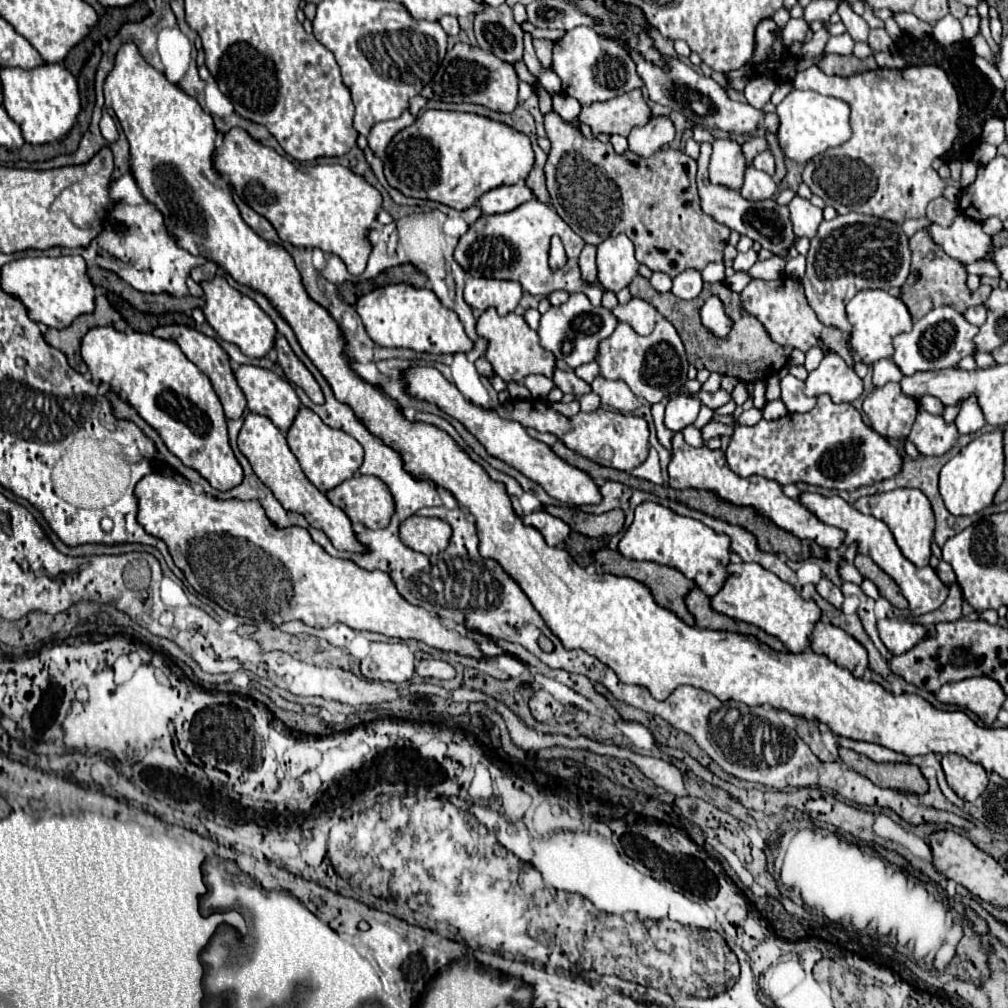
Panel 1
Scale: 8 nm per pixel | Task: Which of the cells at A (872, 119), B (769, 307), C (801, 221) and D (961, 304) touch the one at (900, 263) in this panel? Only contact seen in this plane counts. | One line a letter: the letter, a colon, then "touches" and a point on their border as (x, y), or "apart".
A: touches (872, 216)
B: touches (816, 314)
C: touches (817, 230)
D: touches (911, 255)

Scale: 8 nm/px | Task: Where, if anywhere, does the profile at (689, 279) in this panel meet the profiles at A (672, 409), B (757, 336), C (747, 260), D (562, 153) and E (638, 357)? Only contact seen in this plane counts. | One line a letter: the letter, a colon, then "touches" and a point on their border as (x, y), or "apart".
A: apart
B: touches (683, 298)
C: apart
D: touches (687, 269)
E: apart

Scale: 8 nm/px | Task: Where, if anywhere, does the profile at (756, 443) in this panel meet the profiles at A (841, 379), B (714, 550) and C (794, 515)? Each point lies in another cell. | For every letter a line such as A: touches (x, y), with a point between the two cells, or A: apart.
A: touches (832, 399)
B: apart
C: touches (751, 474)

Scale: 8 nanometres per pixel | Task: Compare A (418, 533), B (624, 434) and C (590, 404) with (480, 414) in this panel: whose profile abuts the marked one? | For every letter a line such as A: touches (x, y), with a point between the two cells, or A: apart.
A: apart
B: touches (517, 422)
C: apart

